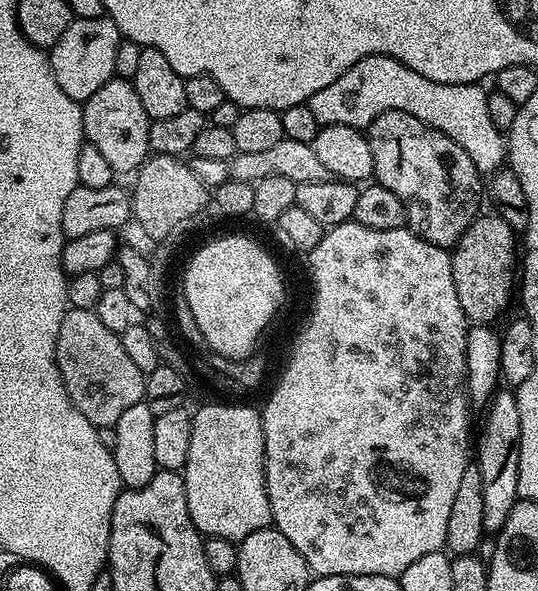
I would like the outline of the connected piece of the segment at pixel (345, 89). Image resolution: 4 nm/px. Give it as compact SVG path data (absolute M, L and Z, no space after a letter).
M367 57L354 63L350 71L338 75L334 83L322 87L306 104L319 126L345 125L361 131L367 130L368 125L386 111L406 111L406 115L414 115L414 119L422 119L422 123L454 139L454 143L470 155L478 172L491 175L505 164L506 137L490 120L488 93L484 87L480 83L434 83L434 79L410 71L410 67L398 63L398 59Z

